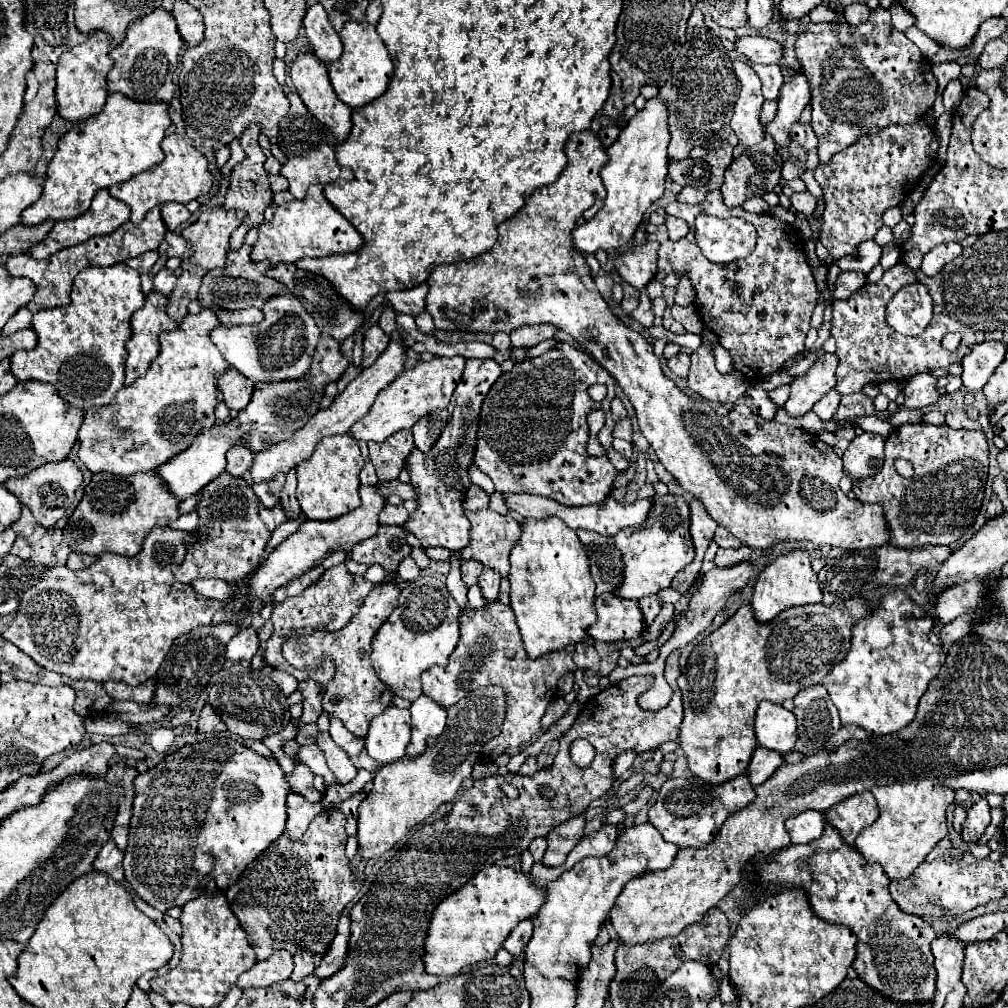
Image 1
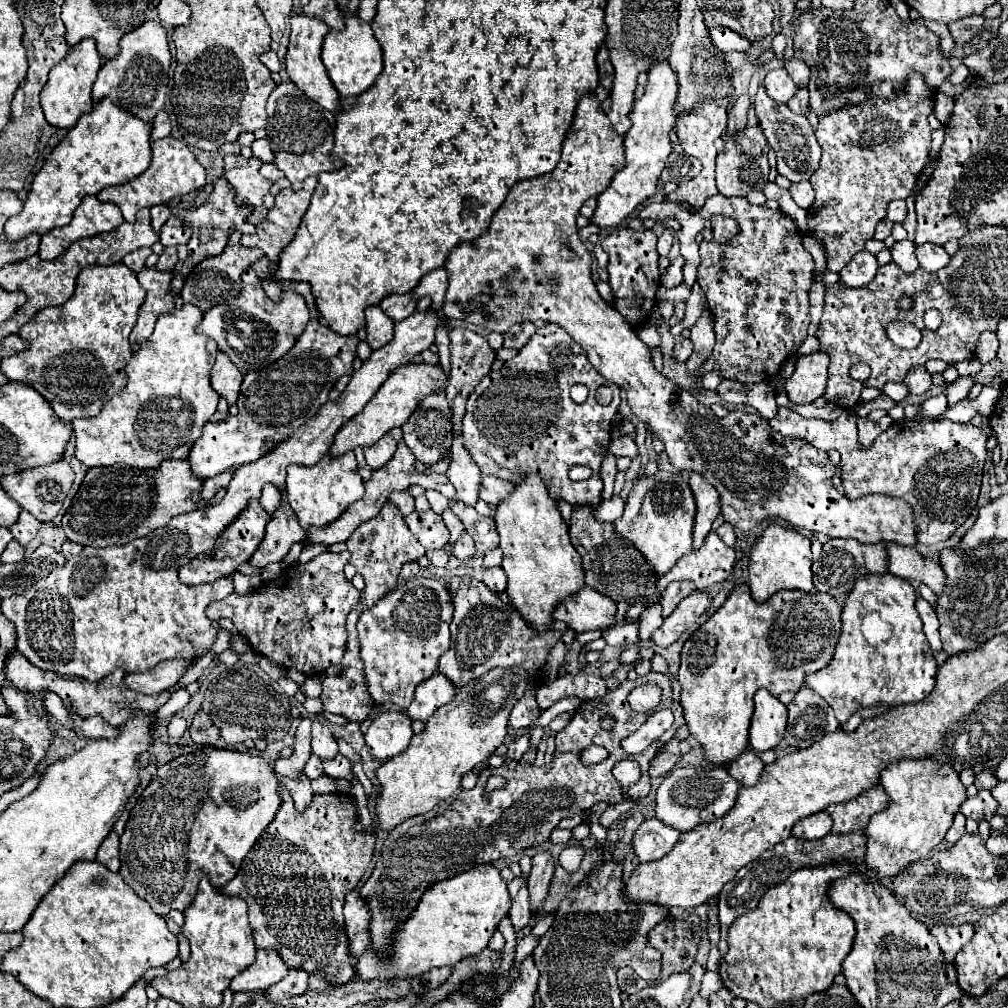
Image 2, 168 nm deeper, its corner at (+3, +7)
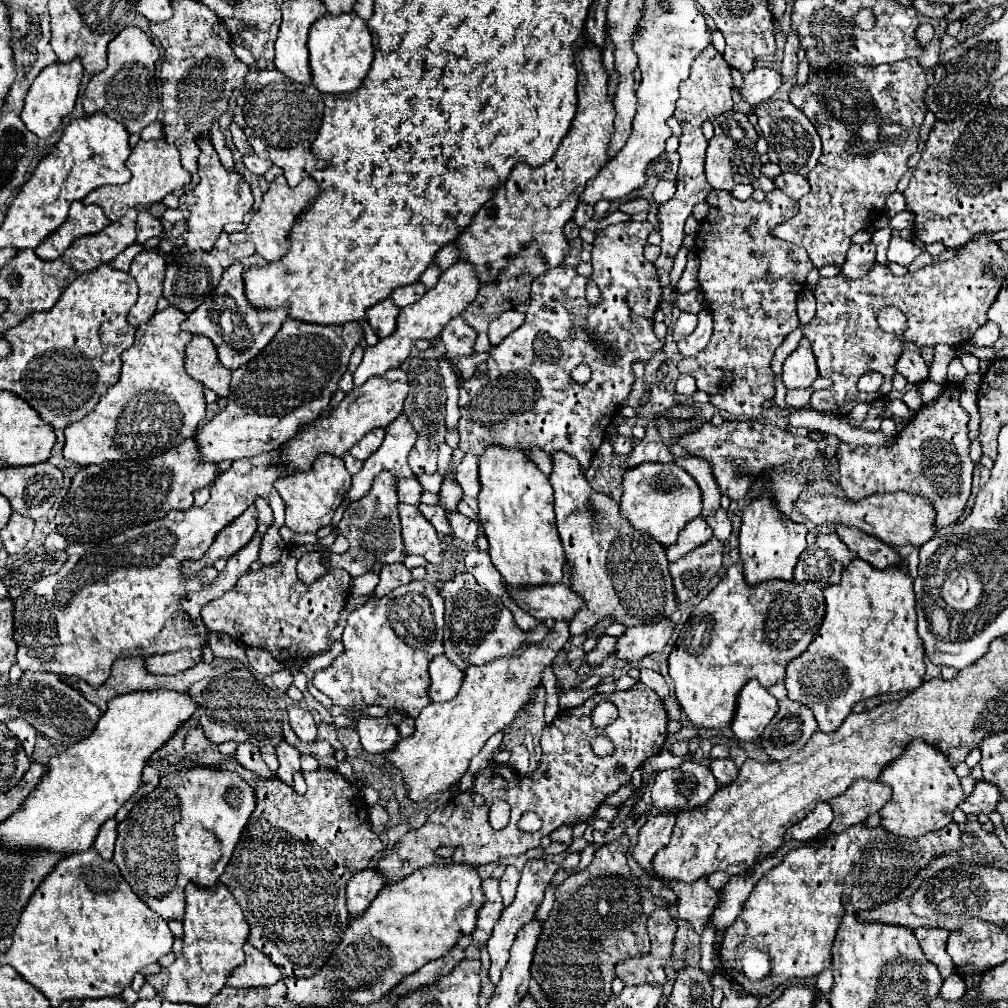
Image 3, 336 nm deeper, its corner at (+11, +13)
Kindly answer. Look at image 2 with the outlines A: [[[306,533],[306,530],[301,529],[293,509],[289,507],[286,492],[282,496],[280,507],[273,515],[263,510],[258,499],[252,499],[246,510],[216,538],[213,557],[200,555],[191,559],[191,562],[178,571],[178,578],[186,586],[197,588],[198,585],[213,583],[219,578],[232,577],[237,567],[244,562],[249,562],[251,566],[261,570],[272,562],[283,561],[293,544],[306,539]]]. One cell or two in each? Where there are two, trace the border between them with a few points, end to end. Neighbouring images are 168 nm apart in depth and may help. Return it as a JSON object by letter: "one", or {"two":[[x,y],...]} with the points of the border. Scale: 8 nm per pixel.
{"A":{"two":[[271,515],[266,523],[262,540],[248,561]]}}

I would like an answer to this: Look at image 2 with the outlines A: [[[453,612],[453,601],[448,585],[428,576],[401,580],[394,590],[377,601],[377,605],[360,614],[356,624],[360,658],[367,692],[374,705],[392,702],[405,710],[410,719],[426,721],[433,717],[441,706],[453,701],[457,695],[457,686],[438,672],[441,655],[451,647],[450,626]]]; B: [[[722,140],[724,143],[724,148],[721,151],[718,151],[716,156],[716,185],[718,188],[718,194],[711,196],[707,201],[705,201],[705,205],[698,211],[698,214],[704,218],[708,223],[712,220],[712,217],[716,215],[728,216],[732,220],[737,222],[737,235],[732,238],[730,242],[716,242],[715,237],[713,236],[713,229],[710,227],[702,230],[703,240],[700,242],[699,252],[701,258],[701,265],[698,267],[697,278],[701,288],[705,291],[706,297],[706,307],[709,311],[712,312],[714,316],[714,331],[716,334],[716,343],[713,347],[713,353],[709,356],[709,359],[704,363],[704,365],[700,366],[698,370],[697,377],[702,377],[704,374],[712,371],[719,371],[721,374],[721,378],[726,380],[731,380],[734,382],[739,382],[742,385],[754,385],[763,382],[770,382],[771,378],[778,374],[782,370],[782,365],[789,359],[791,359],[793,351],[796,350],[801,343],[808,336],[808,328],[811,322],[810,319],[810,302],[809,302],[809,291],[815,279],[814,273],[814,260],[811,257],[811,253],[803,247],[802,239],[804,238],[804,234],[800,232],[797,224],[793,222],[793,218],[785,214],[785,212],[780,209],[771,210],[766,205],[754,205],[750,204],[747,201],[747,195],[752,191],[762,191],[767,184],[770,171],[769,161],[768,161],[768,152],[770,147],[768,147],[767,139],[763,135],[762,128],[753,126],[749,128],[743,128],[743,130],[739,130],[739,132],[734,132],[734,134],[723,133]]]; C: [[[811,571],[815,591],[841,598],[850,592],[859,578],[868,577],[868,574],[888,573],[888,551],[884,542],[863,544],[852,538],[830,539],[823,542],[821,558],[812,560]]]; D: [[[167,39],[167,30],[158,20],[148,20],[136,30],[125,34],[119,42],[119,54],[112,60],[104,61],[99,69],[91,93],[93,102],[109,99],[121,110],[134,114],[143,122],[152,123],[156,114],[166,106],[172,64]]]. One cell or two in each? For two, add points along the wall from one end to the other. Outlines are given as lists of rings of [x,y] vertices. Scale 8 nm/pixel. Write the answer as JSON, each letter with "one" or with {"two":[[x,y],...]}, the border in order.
{"A":{"two":[[437,671],[414,690],[413,698],[406,711]]},"B":{"two":[[718,193],[720,192],[726,196],[745,197]]},"C":"one","D":"one"}

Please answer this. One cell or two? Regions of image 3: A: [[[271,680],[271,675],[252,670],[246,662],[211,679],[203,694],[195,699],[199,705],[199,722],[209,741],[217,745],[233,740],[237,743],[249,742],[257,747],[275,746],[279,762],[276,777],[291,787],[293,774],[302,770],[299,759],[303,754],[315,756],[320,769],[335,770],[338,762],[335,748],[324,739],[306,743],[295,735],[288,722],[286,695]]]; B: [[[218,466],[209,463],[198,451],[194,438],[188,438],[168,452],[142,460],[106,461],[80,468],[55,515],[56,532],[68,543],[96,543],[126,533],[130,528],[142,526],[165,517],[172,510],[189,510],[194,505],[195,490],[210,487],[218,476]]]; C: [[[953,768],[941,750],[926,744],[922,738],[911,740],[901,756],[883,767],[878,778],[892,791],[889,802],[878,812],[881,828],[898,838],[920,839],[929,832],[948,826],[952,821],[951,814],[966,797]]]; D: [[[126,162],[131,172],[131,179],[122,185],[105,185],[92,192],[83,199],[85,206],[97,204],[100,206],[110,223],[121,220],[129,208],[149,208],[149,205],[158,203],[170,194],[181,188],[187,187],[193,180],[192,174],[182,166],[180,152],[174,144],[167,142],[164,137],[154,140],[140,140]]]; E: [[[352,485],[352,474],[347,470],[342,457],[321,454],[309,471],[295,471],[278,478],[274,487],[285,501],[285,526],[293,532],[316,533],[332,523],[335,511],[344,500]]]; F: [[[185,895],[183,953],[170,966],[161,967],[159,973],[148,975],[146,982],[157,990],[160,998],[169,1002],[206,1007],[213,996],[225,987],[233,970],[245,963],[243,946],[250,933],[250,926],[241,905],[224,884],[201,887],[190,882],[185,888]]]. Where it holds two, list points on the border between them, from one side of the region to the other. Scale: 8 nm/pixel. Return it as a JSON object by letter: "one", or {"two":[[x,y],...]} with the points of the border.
{"A":{"two":[[276,747],[282,740],[287,741],[301,754]]},"B":"one","C":"one","D":"one","E":"one","F":"one"}

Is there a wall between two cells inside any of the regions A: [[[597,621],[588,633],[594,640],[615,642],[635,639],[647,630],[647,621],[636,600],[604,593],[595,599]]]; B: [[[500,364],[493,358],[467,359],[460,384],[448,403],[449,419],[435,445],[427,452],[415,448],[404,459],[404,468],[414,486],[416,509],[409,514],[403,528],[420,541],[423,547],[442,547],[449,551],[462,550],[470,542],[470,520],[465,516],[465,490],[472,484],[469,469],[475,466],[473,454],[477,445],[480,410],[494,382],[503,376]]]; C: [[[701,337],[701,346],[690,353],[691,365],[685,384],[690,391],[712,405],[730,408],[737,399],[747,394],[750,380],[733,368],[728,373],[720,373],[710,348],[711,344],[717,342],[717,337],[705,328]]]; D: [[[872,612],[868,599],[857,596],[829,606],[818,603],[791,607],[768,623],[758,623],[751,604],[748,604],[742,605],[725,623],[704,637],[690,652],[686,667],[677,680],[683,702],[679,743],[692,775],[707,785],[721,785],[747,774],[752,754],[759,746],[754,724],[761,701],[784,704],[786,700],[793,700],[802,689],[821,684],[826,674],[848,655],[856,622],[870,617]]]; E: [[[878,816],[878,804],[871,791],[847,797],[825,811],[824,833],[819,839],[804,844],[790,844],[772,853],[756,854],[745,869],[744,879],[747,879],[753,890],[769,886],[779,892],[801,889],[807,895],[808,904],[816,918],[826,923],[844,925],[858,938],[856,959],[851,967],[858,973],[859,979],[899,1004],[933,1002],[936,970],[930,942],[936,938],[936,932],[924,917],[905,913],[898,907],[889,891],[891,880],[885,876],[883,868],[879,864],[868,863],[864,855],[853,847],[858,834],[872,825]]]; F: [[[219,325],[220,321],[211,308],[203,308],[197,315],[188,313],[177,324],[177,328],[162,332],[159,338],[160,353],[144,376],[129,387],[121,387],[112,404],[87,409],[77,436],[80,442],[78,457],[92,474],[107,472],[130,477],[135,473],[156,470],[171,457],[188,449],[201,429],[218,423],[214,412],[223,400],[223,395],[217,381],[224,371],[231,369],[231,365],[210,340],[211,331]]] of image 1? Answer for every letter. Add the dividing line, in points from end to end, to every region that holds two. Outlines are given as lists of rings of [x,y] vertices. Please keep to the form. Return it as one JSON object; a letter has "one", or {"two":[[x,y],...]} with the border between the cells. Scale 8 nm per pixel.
{"A":"one","B":"one","C":"one","D":"one","E":{"two":[[826,818],[837,830],[841,838],[852,846]]},"F":"one"}

